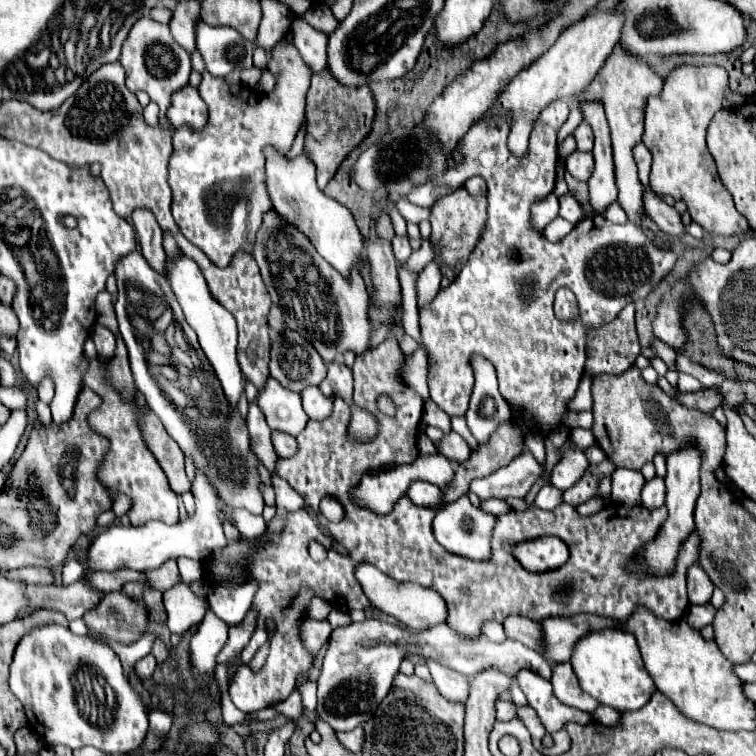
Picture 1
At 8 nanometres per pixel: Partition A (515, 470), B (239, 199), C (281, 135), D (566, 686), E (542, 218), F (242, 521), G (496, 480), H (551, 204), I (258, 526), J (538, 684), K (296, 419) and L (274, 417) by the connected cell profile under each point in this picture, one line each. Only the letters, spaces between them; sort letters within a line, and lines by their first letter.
A G
B C
D
E H
F I
J
K L

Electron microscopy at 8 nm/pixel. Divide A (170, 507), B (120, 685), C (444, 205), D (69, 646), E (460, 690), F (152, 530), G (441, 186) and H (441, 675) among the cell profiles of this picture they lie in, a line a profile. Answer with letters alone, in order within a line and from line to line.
A
B D
C
E H
F
G

